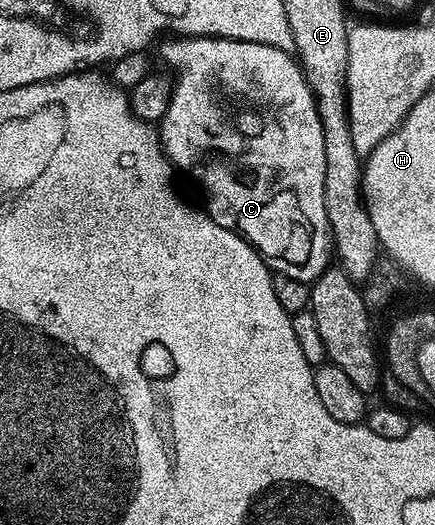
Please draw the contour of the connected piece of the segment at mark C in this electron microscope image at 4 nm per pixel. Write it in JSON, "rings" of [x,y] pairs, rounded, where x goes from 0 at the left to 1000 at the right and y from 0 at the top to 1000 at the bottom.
{"rings":[[[393,70],[384,84],[368,93],[366,105],[386,120],[393,128],[405,128],[411,133],[411,145],[400,145],[398,164],[393,170],[393,190],[389,200],[379,208],[372,227],[366,229],[361,236],[361,248],[366,251],[366,270],[375,276],[375,290],[384,293],[384,301],[393,305],[395,320],[423,326],[430,333],[441,333],[453,347],[467,354],[467,371],[476,377],[476,389],[471,389],[471,400],[476,410],[490,421],[499,421],[499,429],[508,429],[517,436],[529,440],[543,440],[545,446],[556,448],[589,478],[602,486],[607,497],[614,499],[614,507],[623,510],[625,518],[634,524],[653,524],[655,528],[674,528],[683,535],[692,535],[701,541],[722,539],[726,528],[731,528],[738,518],[752,514],[756,503],[766,493],[766,450],[761,444],[761,430],[752,419],[752,408],[747,406],[747,253],[743,251],[743,240],[738,238],[738,223],[733,221],[733,211],[724,206],[724,181],[715,175],[715,164],[706,160],[706,150],[697,143],[694,126],[669,97],[648,97],[637,93],[628,86],[609,86],[607,82],[566,82],[552,74],[508,74],[501,70]]]}

